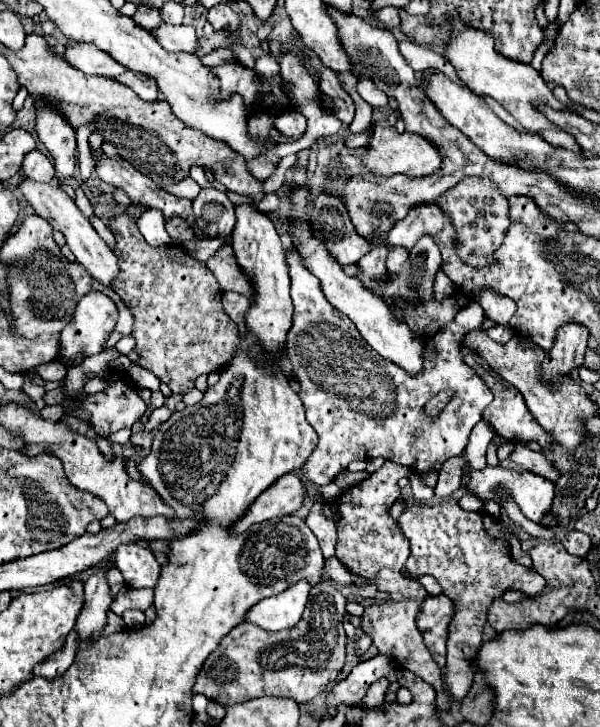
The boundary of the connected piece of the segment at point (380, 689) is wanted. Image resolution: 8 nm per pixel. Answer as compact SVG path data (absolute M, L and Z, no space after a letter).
M379 679L377 683L373 683L373 685L369 687L365 699L359 703L359 707L367 707L367 709L379 707L379 705L383 703L383 699L385 699L387 687L389 687L389 681L387 681L387 679Z

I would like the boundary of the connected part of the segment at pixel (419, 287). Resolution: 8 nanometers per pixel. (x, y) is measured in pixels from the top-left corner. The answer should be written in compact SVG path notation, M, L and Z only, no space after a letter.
M425 235L409 251L403 271L389 275L387 287L383 289L381 295L383 301L389 307L395 307L395 303L391 303L391 295L403 295L403 299L411 299L411 305L419 303L419 299L431 299L433 281L439 269L441 269L439 247L431 237Z

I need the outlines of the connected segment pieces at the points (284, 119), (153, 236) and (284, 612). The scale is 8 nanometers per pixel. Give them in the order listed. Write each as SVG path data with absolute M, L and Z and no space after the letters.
M287 110L275 117L275 129L289 139L297 139L305 133L307 127L305 117L297 110Z
M145 209L143 215L137 219L137 227L139 227L141 235L145 237L145 241L153 247L171 243L171 237L165 231L165 219L163 219L161 211Z
M299 581L279 595L261 599L259 603L255 603L255 607L251 607L251 611L247 611L245 621L255 623L265 631L289 629L301 619L309 599L309 589L311 587L307 585L307 581Z

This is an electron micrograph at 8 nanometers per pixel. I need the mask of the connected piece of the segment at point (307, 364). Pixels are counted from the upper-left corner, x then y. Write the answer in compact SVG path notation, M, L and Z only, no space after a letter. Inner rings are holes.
M291 253L287 255L289 265L289 277L291 277L291 299L293 299L293 325L287 333L287 357L293 365L293 375L301 383L299 397L307 411L307 421L313 425L313 429L319 435L319 443L315 451L311 453L311 459L301 467L301 475L307 477L315 485L327 485L335 479L335 475L351 461L371 459L371 457L383 457L387 461L399 463L409 467L411 471L425 473L425 471L439 471L441 465L455 455L463 455L471 429L481 421L481 411L493 401L493 393L485 385L481 377L475 375L471 367L463 363L463 339L467 333L481 329L485 315L479 303L471 301L465 309L455 315L455 319L439 331L439 335L431 335L431 339L425 339L423 345L423 375L407 375L401 367L395 367L395 363L387 363L375 349L369 347L369 343L359 335L357 327L341 315L331 303L327 303L319 279L311 275L305 265L301 263L301 257ZM441 389L455 389L455 397L447 403L447 407L441 411L437 419L429 419L425 415L425 403L435 397Z

